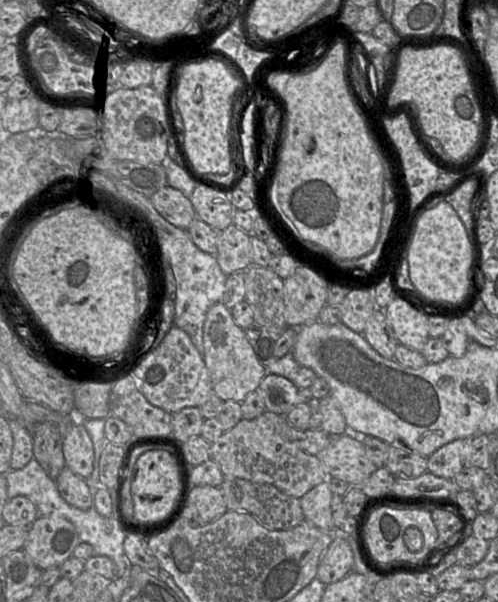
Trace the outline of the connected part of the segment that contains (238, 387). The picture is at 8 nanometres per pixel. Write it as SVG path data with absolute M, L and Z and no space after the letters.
M221 301L207 312L203 326L203 359L209 371L212 390L223 401L242 402L249 392L255 391L267 374L266 367L258 360L246 332L239 327L231 310Z

